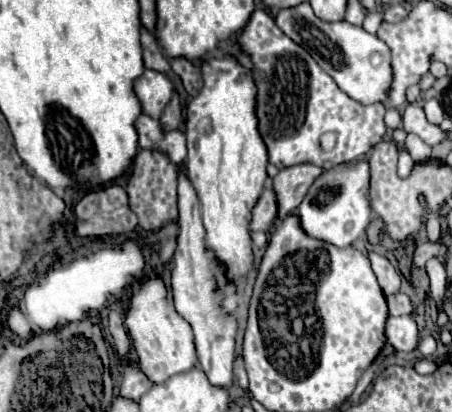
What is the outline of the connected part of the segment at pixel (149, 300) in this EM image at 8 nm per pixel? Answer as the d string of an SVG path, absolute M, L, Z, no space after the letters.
M153 276L145 280L137 292L129 298L129 308L125 316L125 328L131 338L131 344L137 352L141 370L149 376L151 382L165 382L167 378L189 372L197 364L197 354L193 346L193 330L189 324L177 314L171 298L167 296L167 288L161 276Z

